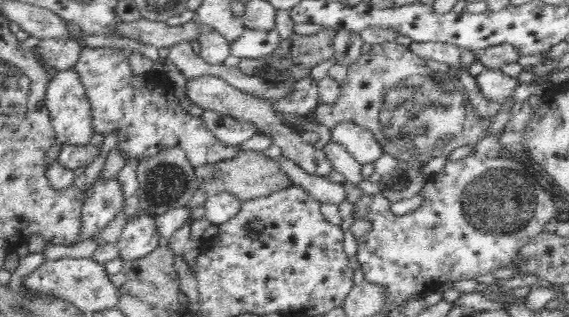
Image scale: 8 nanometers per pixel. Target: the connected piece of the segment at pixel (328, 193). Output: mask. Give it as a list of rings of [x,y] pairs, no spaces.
[[[283,155],[279,159],[279,167],[281,172],[291,180],[293,186],[303,189],[315,201],[339,205],[347,199],[344,184],[329,181],[323,176],[310,175]]]

